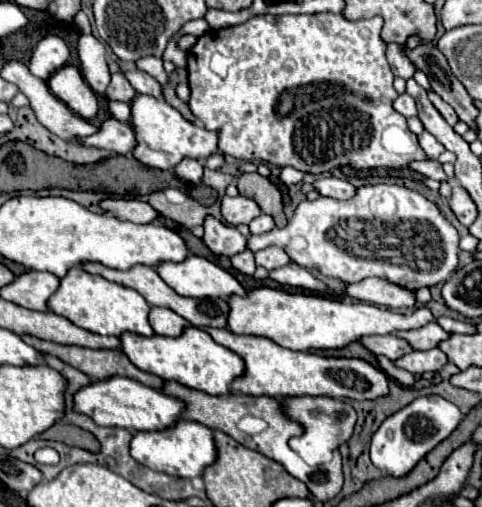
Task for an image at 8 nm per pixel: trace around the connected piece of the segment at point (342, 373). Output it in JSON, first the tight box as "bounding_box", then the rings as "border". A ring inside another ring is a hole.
{"bounding_box":[204,327,388,399],"border":[[[228,327],[204,329],[216,343],[238,353],[246,361],[246,377],[234,381],[234,393],[238,395],[266,395],[266,397],[286,397],[286,395],[326,395],[334,399],[376,399],[388,393],[388,375],[362,359],[346,357],[322,357],[316,353],[292,351],[276,345],[266,337],[242,337],[234,335]]]}

